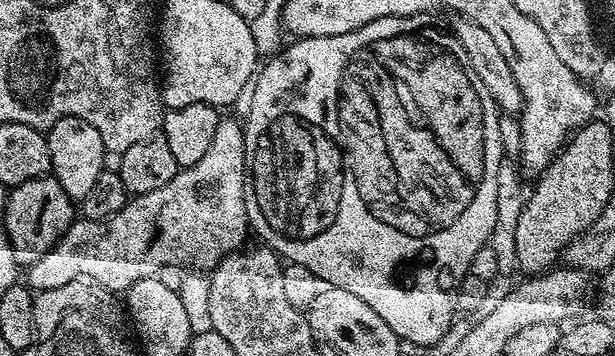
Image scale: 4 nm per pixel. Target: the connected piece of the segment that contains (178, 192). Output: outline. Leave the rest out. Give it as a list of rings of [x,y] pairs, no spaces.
[[[220,120],[217,132],[213,135],[213,143],[209,143],[209,151],[205,151],[205,155],[201,155],[201,159],[197,159],[195,165],[188,165],[180,168],[178,175],[169,183],[165,183],[165,187],[157,187],[157,191],[149,191],[132,196],[126,207],[121,211],[117,211],[117,215],[113,215],[104,221],[89,221],[86,219],[76,219],[72,221],[71,226],[65,231],[65,235],[61,235],[61,239],[50,251],[41,257],[37,263],[26,266],[25,278],[26,284],[32,290],[42,291],[44,289],[52,289],[53,287],[65,287],[65,283],[73,283],[74,281],[95,281],[101,287],[110,289],[112,293],[119,295],[126,291],[129,287],[133,287],[133,283],[137,283],[146,277],[156,276],[159,269],[166,265],[177,265],[186,267],[191,271],[210,271],[230,255],[230,253],[238,253],[244,248],[247,233],[249,237],[249,222],[247,220],[247,208],[245,207],[245,183],[247,182],[247,168],[245,167],[245,135],[243,134],[243,125],[240,122]]]

